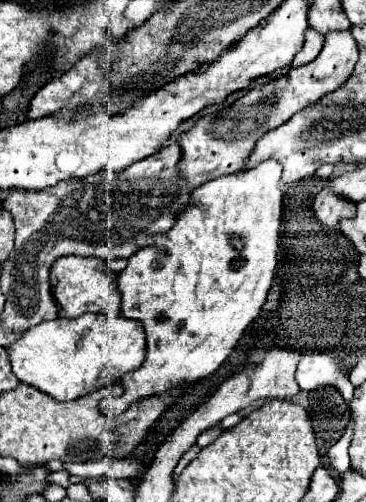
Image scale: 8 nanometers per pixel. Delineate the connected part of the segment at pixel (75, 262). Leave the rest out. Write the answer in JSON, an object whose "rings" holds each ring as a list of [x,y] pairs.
{"rings":[[[59,257],[51,265],[51,293],[59,307],[59,317],[75,319],[83,313],[103,313],[107,317],[121,315],[121,295],[117,291],[117,275],[97,257]]]}

